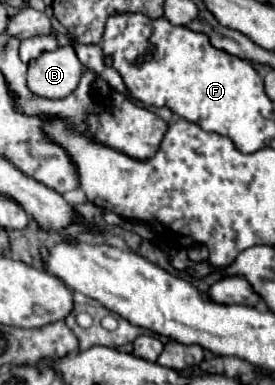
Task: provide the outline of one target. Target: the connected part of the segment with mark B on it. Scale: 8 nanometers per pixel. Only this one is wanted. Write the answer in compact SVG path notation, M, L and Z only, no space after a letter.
M65 44L29 62L27 86L35 96L61 100L77 88L83 72L85 68L77 60L73 46Z

